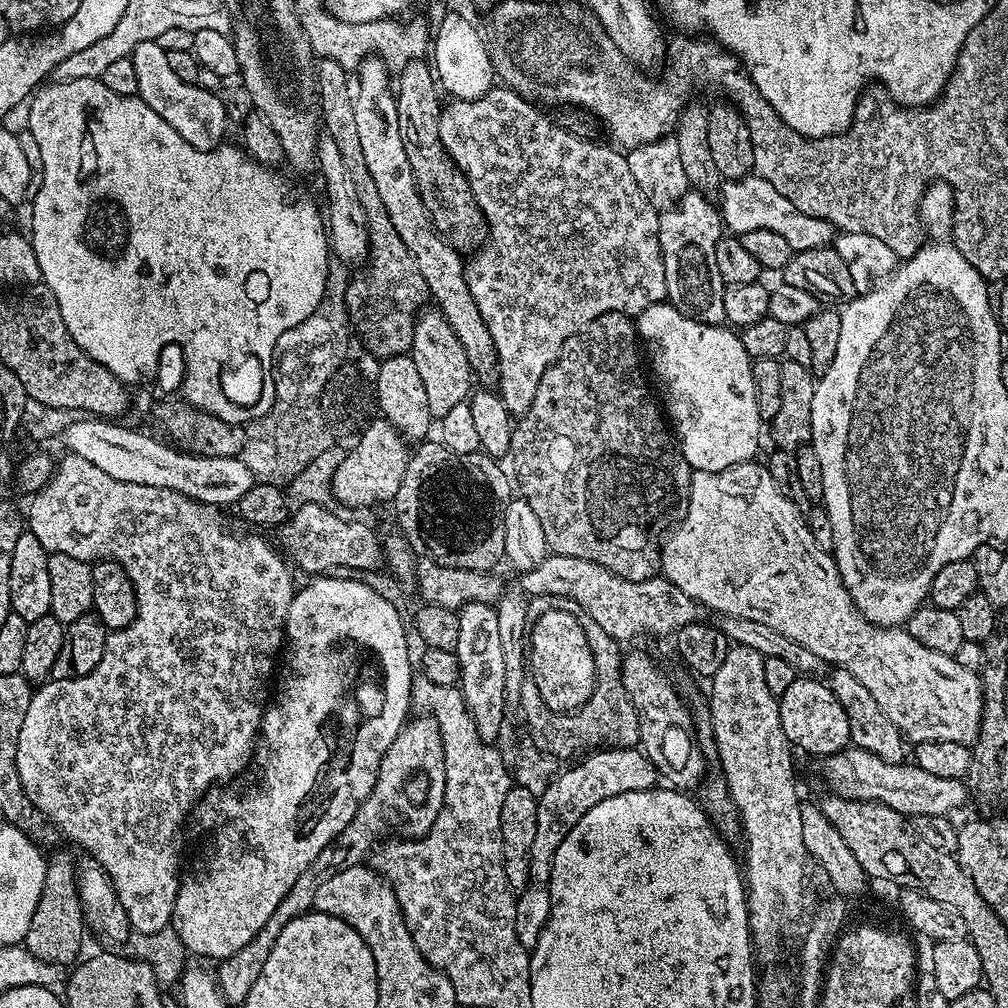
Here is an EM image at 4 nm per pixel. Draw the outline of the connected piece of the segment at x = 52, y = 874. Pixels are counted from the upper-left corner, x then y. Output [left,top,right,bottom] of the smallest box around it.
[22,852,86,966]

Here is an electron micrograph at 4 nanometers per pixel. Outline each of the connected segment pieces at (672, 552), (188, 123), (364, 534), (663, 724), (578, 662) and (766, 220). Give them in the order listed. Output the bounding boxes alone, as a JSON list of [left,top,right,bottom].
[[658,463,984,746],[131,40,230,152],[279,505,382,574],[620,652,706,790],[528,611,596,712],[718,175,834,252]]

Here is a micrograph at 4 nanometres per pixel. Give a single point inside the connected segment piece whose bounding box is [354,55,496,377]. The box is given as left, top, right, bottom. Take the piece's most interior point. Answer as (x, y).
(375, 112)

